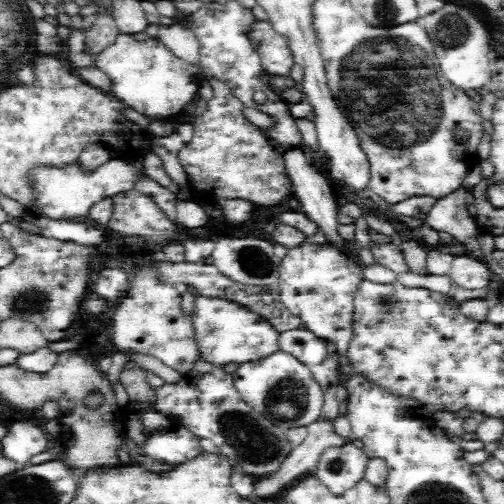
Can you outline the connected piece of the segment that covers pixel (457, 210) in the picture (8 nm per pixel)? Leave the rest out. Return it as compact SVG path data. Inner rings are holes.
M462 186L460 190L452 192L450 196L438 200L432 210L426 214L426 226L436 230L438 234L450 234L454 236L458 242L462 242L466 246L466 252L472 258L482 260L482 264L488 266L488 260L482 256L482 248L476 240L478 232L478 224L476 218L468 212L468 190Z

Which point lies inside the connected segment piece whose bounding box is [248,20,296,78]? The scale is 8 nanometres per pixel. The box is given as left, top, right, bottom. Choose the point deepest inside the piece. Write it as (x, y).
(277, 60)

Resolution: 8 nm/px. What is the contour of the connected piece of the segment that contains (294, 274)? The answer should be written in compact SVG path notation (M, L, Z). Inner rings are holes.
M302 242L286 252L280 264L280 290L282 302L290 310L290 314L302 320L302 328L310 330L310 334L332 342L338 348L340 356L346 356L346 350L352 342L352 322L354 322L354 294L358 292L364 280L364 264L354 260L346 252L330 244L312 244Z

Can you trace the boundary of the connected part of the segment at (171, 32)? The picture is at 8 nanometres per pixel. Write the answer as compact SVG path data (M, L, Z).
M160 26L160 42L166 44L166 48L170 48L174 52L176 58L196 66L200 52L198 52L198 40L196 36L190 32L190 28L184 26Z

